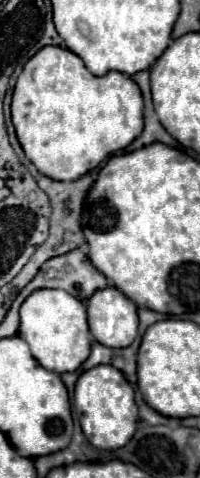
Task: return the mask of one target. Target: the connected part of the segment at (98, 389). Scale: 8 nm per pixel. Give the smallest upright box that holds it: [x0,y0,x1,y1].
[74,365,138,451]

